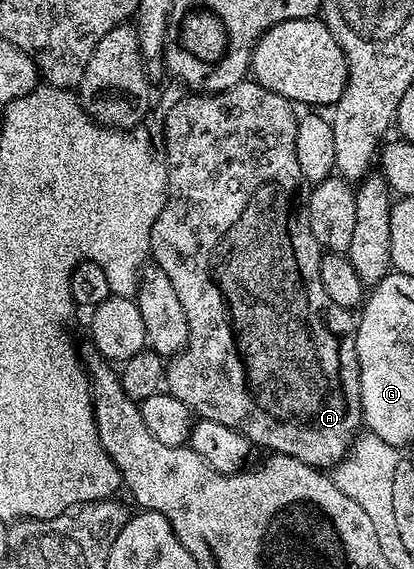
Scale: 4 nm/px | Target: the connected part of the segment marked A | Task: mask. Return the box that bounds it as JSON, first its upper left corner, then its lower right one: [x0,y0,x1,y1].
[149,79,363,471]

